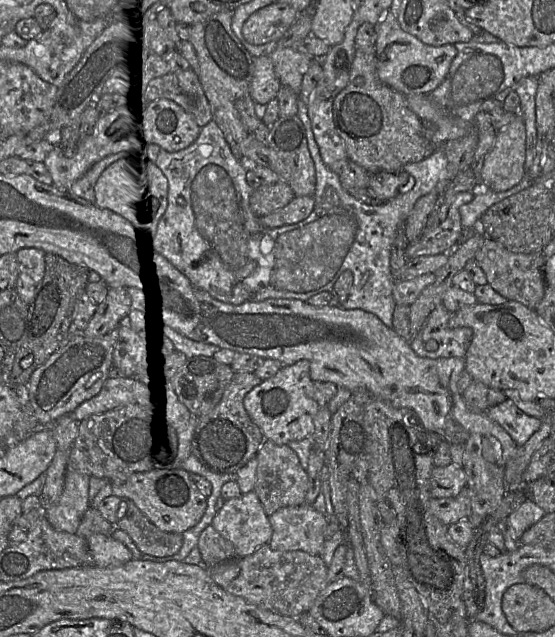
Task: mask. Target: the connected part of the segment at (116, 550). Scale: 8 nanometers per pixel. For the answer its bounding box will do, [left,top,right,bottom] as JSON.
[86,533,133,568]

